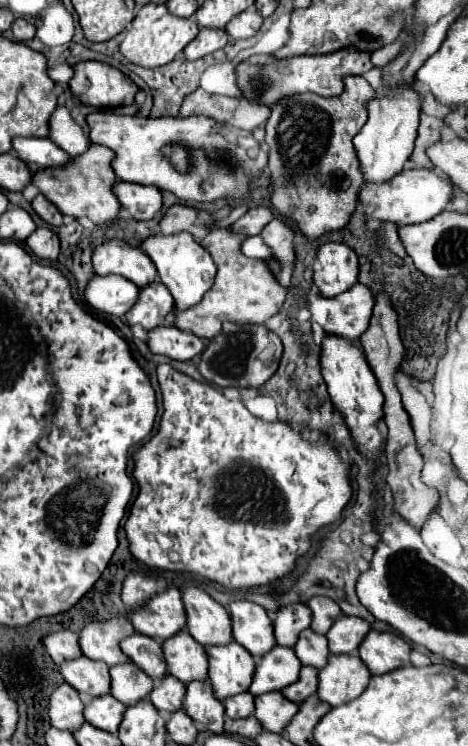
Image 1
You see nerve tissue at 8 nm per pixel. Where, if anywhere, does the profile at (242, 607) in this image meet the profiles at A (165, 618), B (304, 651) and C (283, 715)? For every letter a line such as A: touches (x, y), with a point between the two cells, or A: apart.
A: apart
B: apart
C: apart

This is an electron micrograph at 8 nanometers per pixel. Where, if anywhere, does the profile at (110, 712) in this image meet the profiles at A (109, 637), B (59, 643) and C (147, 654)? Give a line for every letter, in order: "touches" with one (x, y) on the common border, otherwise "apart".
A: apart
B: apart
C: apart

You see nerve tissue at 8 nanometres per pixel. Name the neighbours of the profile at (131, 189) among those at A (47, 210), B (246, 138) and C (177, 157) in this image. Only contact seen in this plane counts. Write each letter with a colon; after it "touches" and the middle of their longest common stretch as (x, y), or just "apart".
A: apart
B: touches (139, 183)
C: apart

